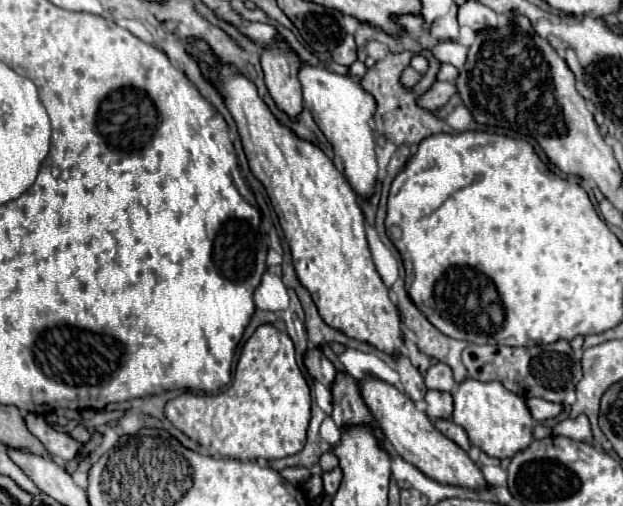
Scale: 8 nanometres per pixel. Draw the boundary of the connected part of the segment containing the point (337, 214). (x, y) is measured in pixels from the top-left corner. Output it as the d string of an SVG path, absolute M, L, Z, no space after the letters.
M194 39L188 45L188 53L200 61L202 75L224 97L238 125L250 171L270 197L290 245L296 275L310 291L322 319L348 337L368 341L384 353L398 355L402 347L398 309L374 267L366 243L364 215L346 177L320 147L296 137L292 129L280 125L260 99L256 85L244 77L236 65L220 63L204 39Z

